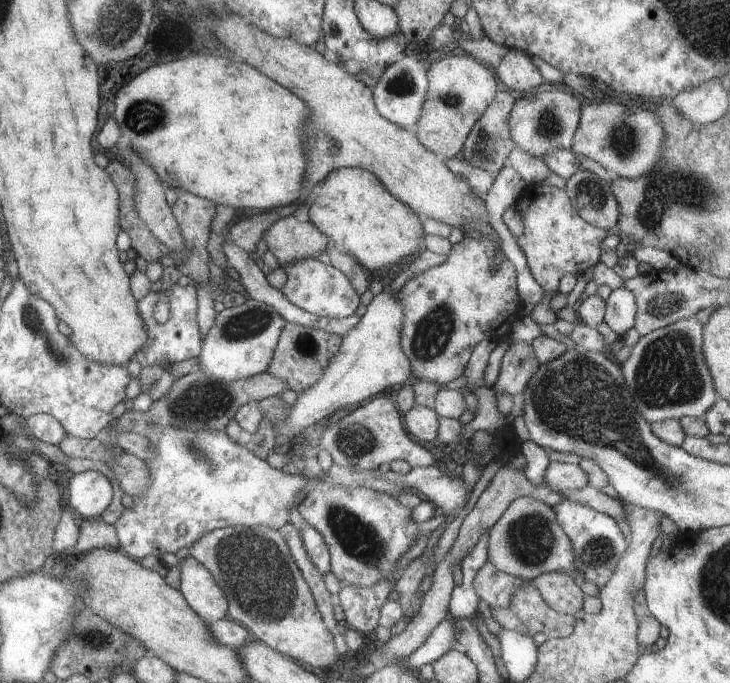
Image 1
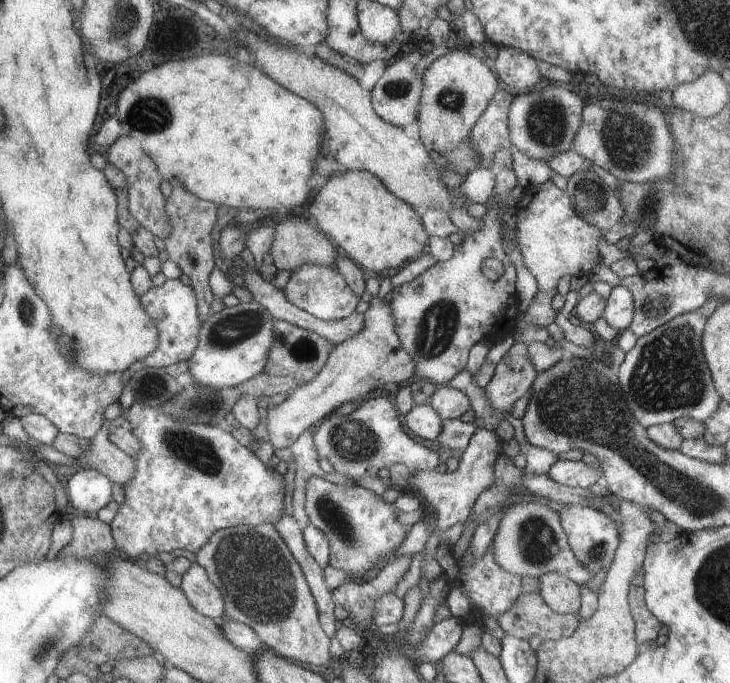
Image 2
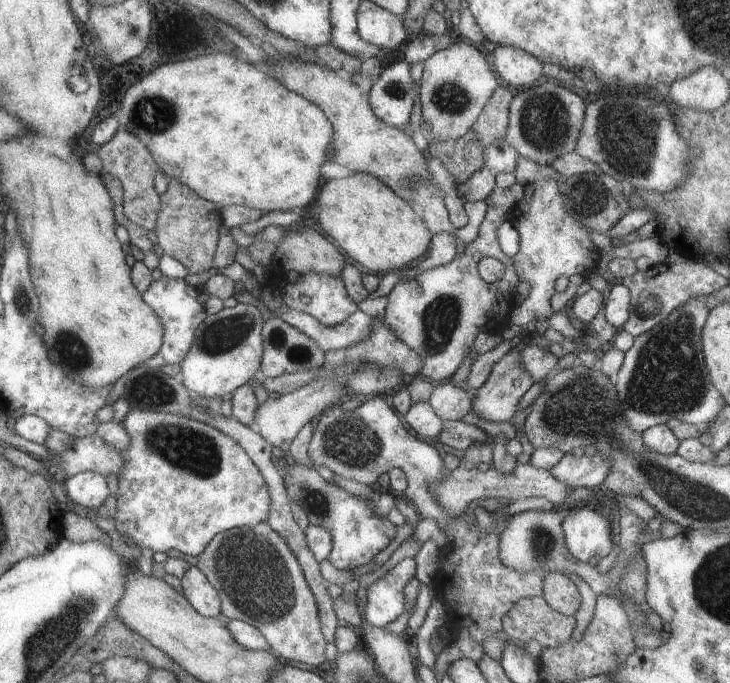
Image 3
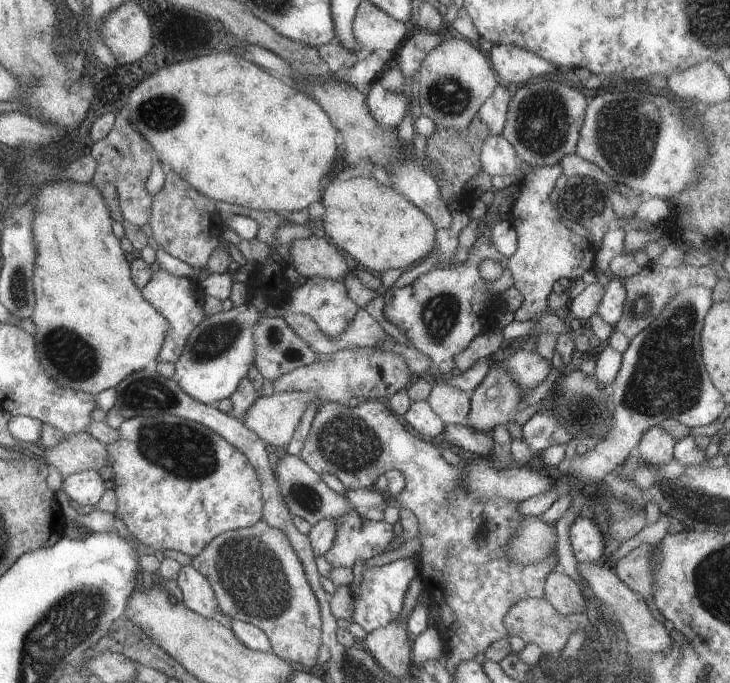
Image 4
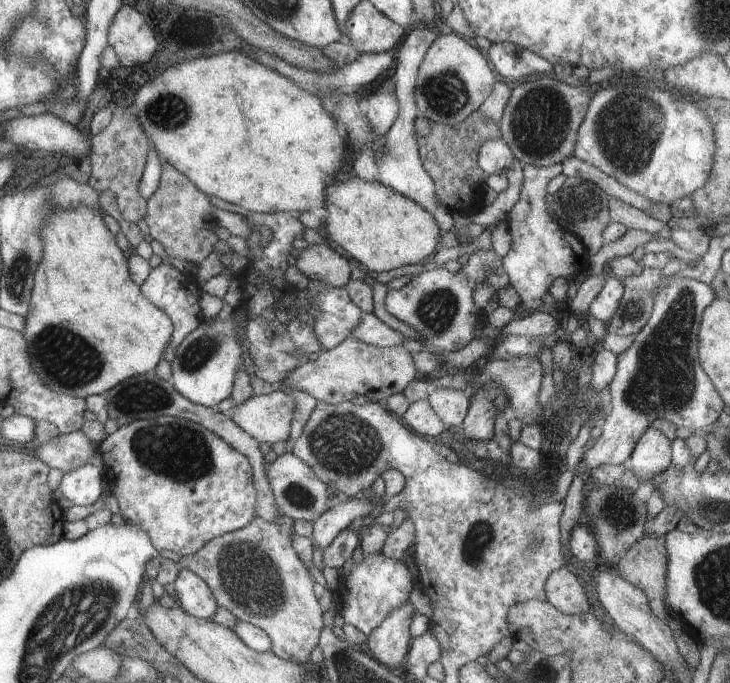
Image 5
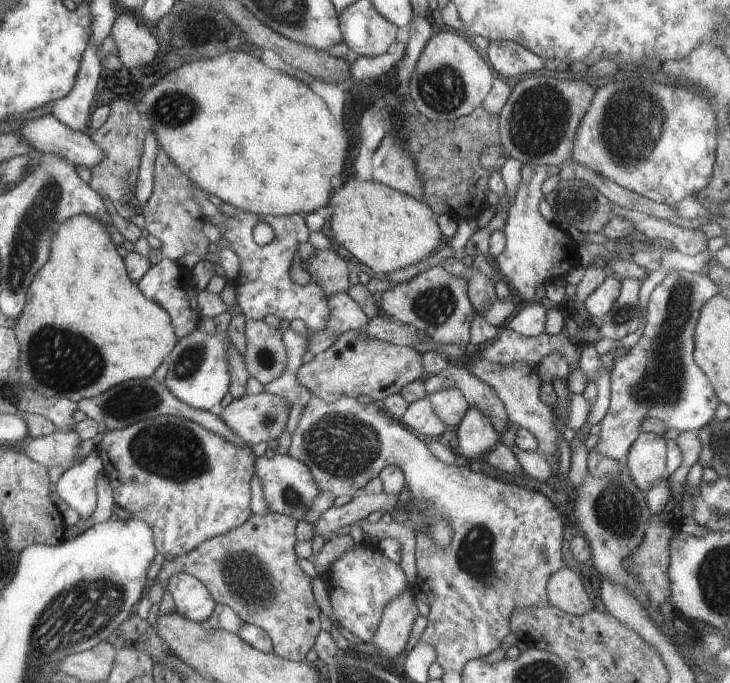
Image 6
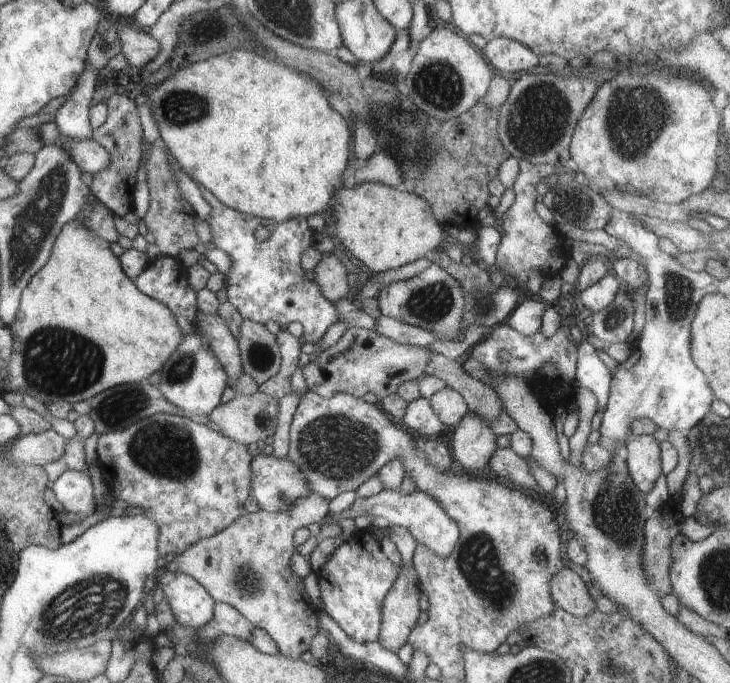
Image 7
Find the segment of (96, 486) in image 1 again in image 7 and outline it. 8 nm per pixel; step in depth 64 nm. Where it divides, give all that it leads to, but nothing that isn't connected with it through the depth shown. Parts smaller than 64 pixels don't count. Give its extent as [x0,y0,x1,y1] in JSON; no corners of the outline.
[51,470,97,518]

